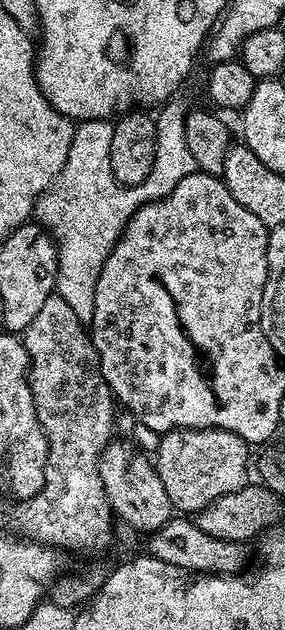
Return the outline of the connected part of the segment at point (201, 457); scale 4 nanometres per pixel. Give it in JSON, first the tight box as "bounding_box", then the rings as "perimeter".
{"bounding_box":[156,428,252,516],"perimeter":[[[208,428],[207,430],[170,430],[158,441],[156,465],[158,475],[172,500],[175,511],[190,516],[208,508],[222,496],[228,496],[248,484],[246,478],[252,474],[251,443],[246,442],[236,432]]]}

